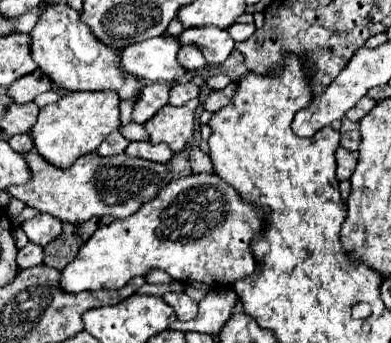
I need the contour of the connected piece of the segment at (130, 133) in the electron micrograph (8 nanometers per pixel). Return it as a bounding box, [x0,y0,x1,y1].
[119,123,147,141]

